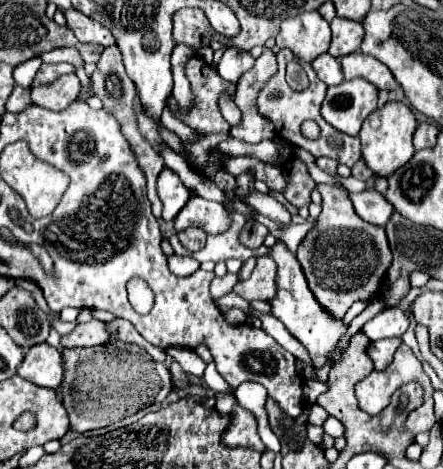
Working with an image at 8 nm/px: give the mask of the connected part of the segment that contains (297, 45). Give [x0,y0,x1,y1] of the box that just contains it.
[277,12,331,62]

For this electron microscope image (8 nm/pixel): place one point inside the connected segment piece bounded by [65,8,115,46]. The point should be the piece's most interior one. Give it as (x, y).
(86, 29)

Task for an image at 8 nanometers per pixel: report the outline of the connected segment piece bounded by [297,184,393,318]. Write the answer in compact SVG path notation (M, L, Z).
M317 184L315 188L321 192L323 212L319 214L315 228L299 246L297 260L317 300L337 318L343 318L353 302L369 302L377 296L393 254L387 244L385 228L359 220L359 216L355 216L355 210L351 208L349 192L343 186Z

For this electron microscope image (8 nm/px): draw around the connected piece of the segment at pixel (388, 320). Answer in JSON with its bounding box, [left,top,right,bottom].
[363,308,409,340]

